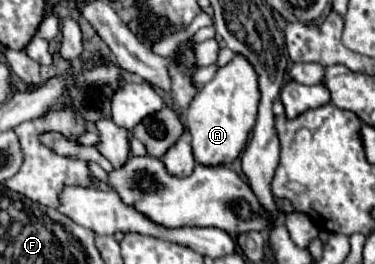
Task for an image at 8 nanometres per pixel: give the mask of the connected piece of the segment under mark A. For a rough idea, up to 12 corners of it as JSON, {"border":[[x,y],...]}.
{"border":[[236,54],[186,110],[194,158],[228,164],[260,104],[258,72]]}

